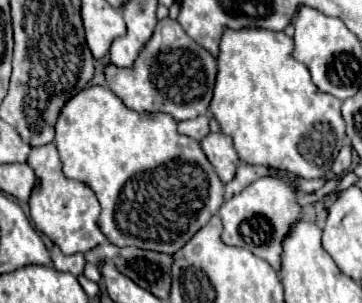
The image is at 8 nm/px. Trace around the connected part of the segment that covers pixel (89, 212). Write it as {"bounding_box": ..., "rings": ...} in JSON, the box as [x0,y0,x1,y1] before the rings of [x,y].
{"bounding_box":[28,143,106,255],"rings":[[[48,143],[42,147],[32,147],[28,165],[34,169],[36,179],[38,179],[38,185],[30,197],[30,217],[36,225],[36,229],[40,233],[48,235],[62,249],[64,255],[86,253],[88,249],[94,249],[100,243],[104,243],[106,237],[98,227],[98,217],[100,217],[98,197],[90,189],[88,183],[68,179],[62,173],[62,161],[58,157],[54,143]]]}

